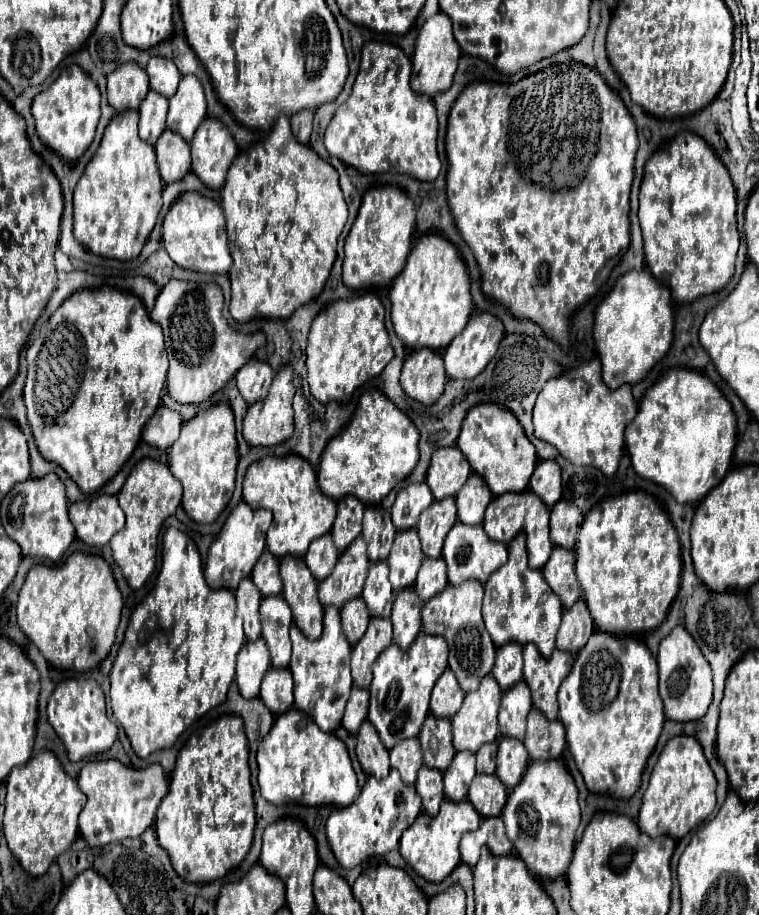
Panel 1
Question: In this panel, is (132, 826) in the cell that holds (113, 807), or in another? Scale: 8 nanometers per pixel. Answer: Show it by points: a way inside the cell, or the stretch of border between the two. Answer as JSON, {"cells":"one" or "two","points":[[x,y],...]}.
{"cells":"one","points":[[124,815]]}

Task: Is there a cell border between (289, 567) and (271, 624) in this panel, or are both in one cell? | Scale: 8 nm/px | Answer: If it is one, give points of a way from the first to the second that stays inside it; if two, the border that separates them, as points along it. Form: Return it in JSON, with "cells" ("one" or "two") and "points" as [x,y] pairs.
{"cells":"two","points":[[281,595],[284,597],[284,600],[286,600],[286,602],[288,603],[288,606],[290,606],[290,608],[292,609],[294,624]]}

